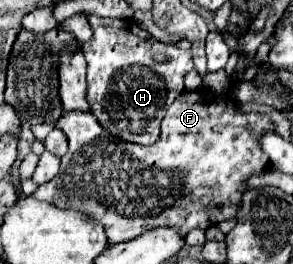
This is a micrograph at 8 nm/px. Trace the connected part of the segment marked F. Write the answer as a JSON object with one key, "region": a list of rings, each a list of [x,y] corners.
{"region":[[[204,90],[182,92],[174,100],[174,104],[164,116],[160,140],[152,146],[134,146],[130,142],[118,140],[116,136],[106,132],[88,112],[66,112],[58,120],[56,128],[66,134],[70,148],[62,156],[58,176],[48,184],[38,186],[32,196],[36,200],[50,202],[58,208],[70,208],[92,216],[104,226],[108,244],[132,240],[144,230],[152,230],[158,226],[172,226],[182,236],[186,236],[194,228],[208,230],[210,226],[222,220],[234,218],[242,194],[248,190],[248,178],[254,174],[262,174],[266,168],[270,168],[270,160],[260,148],[260,138],[266,132],[276,130],[270,118],[254,110],[242,110],[238,102],[230,96],[206,100]]]}

